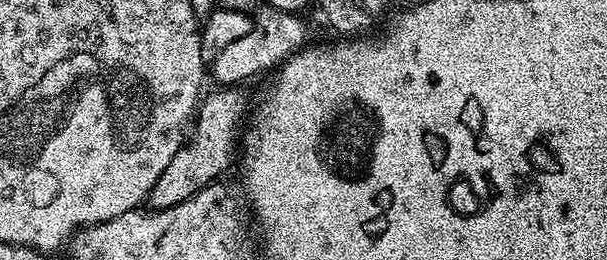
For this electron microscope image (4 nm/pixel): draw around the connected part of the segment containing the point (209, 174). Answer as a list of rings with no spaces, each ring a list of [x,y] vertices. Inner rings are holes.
[[[224,86],[215,89],[212,95],[204,94],[193,116],[193,126],[189,131],[189,138],[180,147],[178,153],[169,161],[169,166],[161,177],[157,177],[157,185],[148,193],[145,200],[148,208],[160,211],[169,209],[173,205],[181,205],[189,197],[197,192],[205,190],[210,183],[220,178],[222,171],[231,167],[231,158],[237,155],[237,135],[235,130],[242,128],[245,116],[249,111],[247,99],[239,92],[238,86]],[[247,111],[247,112],[246,112]],[[243,114],[244,119],[243,119]],[[243,123],[243,124],[242,124]]]

